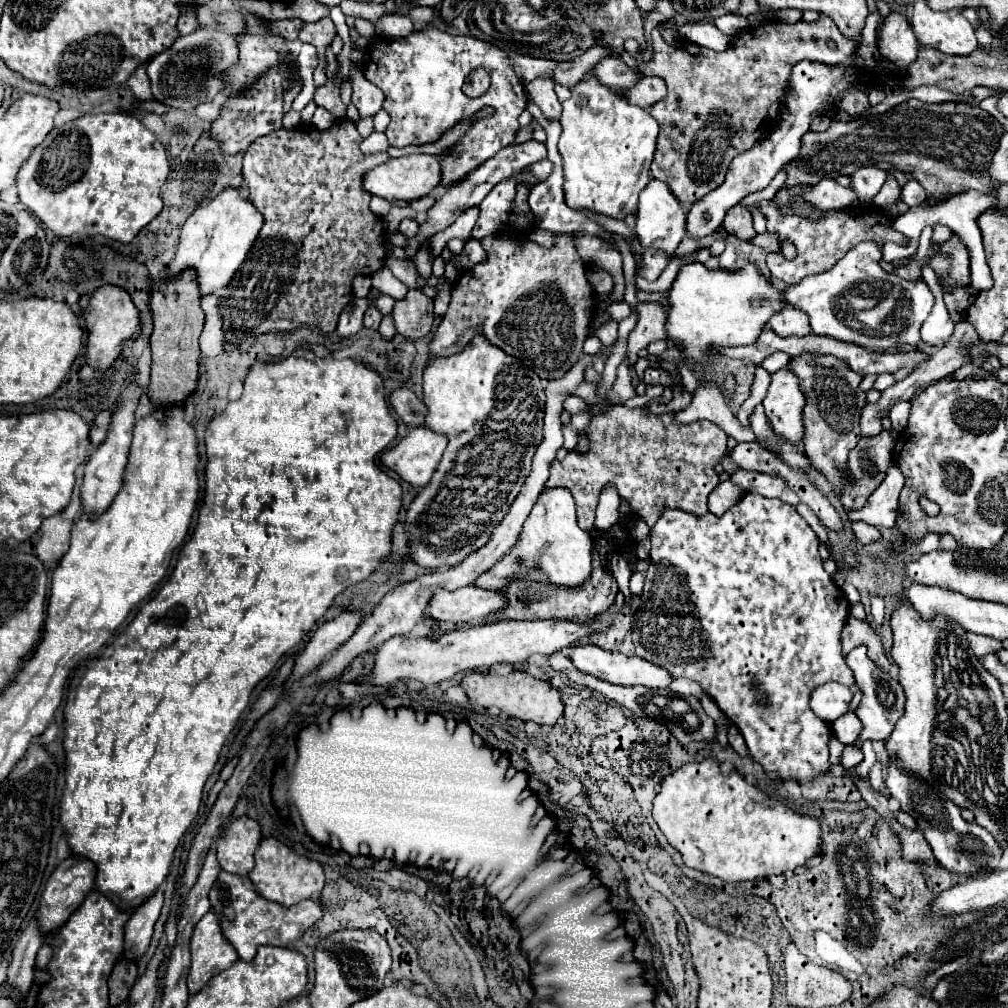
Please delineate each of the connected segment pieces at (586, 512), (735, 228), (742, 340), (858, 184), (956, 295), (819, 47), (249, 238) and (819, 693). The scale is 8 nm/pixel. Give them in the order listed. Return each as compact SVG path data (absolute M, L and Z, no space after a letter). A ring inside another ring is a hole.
M616 405L608 413L600 417L592 417L586 433L590 435L590 451L584 455L576 455L570 451L564 461L554 461L550 465L550 479L546 487L568 487L576 497L576 507L580 507L580 527L586 531L594 529L594 509L598 503L598 495L602 487L612 481L618 487L620 497L624 497L632 513L642 517L650 527L660 519L666 509L682 509L692 515L706 513L706 497L708 493L720 483L714 465L726 453L726 433L710 423L710 421L696 421L690 425L678 425L672 421L670 413L664 415L646 415L642 409L628 409L624 405Z
M744 205L730 207L726 217L724 217L722 227L738 239L752 239L756 235L756 231L752 227L752 213Z
M700 261L682 265L666 297L666 339L682 347L682 357L702 365L704 371L712 367L708 361L718 355L716 349L754 345L770 317L788 307L784 291L766 279L754 263L744 269L708 269Z
M870 165L870 167L858 169L858 173L852 173L852 187L858 193L858 199L870 201L886 183L886 179L888 179L886 169Z
M942 287L942 293L944 293L944 303L950 311L950 317L954 323L958 323L962 319L962 315L966 313L968 305L974 301L976 297L976 289L972 287L962 287L962 289L956 289L956 291L946 291Z
M676 15L670 21L656 25L650 35L652 49L654 49L652 59L636 61L636 63L642 75L658 75L668 85L668 97L664 101L658 101L658 105L650 109L650 115L660 125L658 145L652 161L652 177L664 181L680 201L692 205L700 201L704 195L708 195L710 191L714 191L718 185L722 185L732 159L738 153L748 151L758 139L764 137L764 133L770 127L774 127L778 113L782 111L782 105L784 105L790 71L798 61L810 59L824 65L840 65L856 55L862 41L844 37L842 31L834 25L834 21L830 21L830 17L826 15L820 15L820 19L814 23L798 21L790 25L790 23L774 21L774 27L764 25L764 29L760 29L762 35L758 35L758 41L734 41L726 51L712 51L698 43L682 41L682 39L676 43L664 41L662 29L670 29L678 33L680 27L686 23L692 23L692 21L688 21L682 15ZM830 41L836 43L836 49L828 47Z
M226 187L214 199L196 207L196 211L188 217L186 225L180 233L178 253L168 265L168 275L176 275L182 269L196 269L200 293L208 295L216 289L230 283L236 269L244 263L250 247L254 245L260 229L264 225L264 217L248 199L248 191L244 187Z
M826 683L816 687L810 695L810 709L824 721L836 721L848 711L852 701L852 691L840 683Z

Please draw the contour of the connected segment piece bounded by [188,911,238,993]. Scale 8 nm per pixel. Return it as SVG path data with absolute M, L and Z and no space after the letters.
M208 911L194 927L190 951L192 951L192 965L188 973L190 993L200 991L210 981L210 977L224 971L238 959L238 953L232 947L232 943L224 937L220 919L214 911Z

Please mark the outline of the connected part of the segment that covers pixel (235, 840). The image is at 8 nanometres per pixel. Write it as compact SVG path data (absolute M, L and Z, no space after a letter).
M240 817L230 823L226 835L218 843L218 861L224 871L248 875L254 867L254 851L262 839L260 823L250 817Z

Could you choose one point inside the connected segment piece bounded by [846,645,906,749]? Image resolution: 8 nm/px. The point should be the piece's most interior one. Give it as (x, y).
(882, 705)

